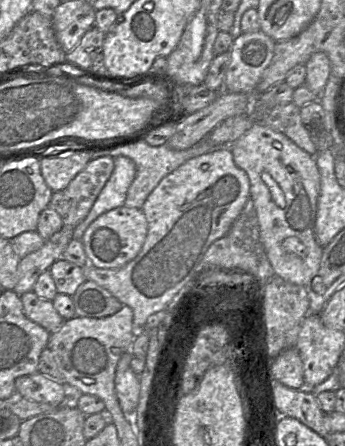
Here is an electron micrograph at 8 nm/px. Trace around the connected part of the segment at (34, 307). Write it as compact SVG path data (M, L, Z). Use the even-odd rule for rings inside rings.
M33 291L22 294L20 299L25 316L49 333L57 331L65 322L52 301L40 298Z

